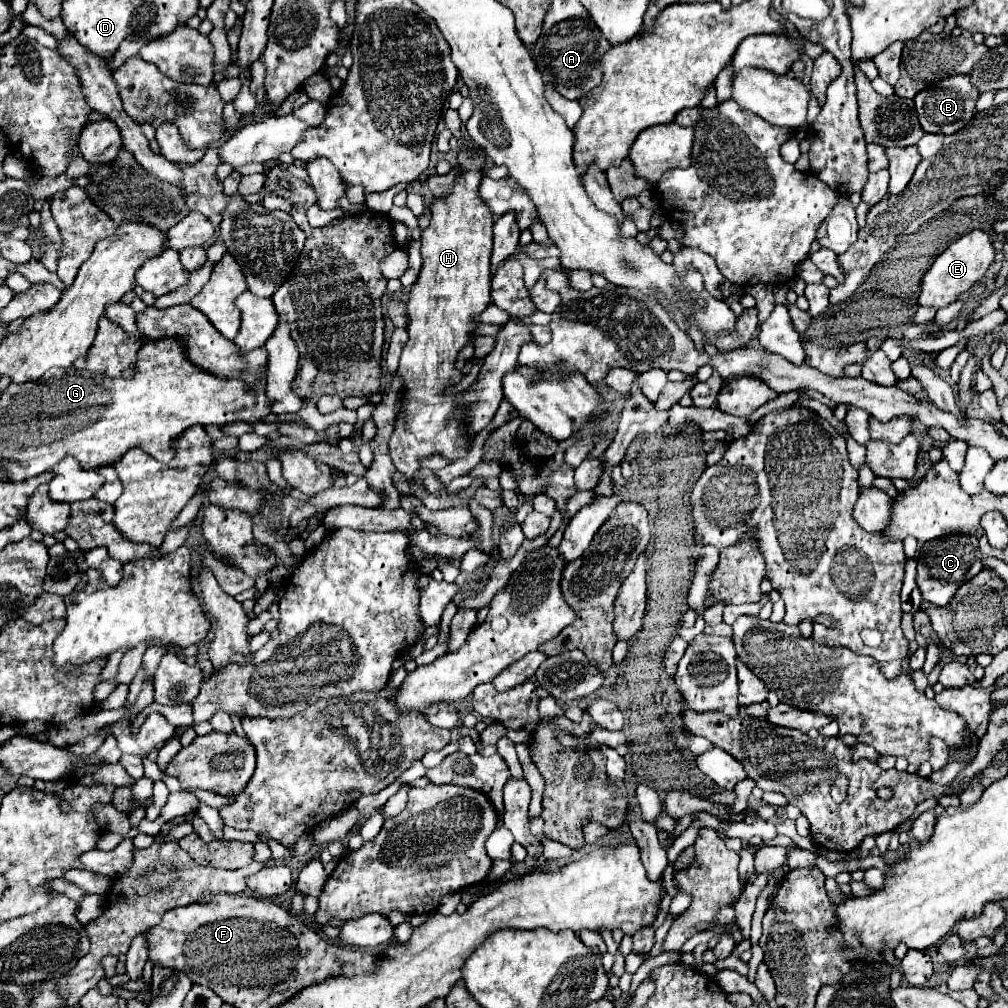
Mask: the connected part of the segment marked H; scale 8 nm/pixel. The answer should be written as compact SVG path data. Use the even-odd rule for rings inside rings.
M464 143L458 151L458 169L460 177L454 181L450 195L432 199L430 203L430 225L422 231L422 269L418 275L418 281L412 285L410 297L408 297L408 343L400 357L398 375L404 381L404 399L400 407L400 415L396 419L394 433L390 437L390 459L398 471L402 471L406 477L412 477L414 471L420 469L420 459L432 453L438 453L444 459L462 459L468 455L472 441L466 435L466 429L462 427L460 419L448 421L448 415L456 407L456 399L460 395L444 395L444 391L458 381L462 381L462 373L454 367L458 351L472 341L470 333L476 327L472 323L474 315L480 315L488 303L490 303L490 255L492 255L492 225L494 215L488 209L488 205L480 199L478 187L484 177L486 167L486 155L472 143Z

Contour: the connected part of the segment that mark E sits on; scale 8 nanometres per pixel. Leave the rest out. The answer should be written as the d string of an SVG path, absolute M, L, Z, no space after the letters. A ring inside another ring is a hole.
M972 231L972 233L956 239L944 253L938 255L938 259L932 263L930 271L926 271L922 289L920 289L920 297L918 297L918 305L934 307L934 309L948 307L964 291L974 287L984 277L984 273L988 271L992 261L994 261L994 247L992 247L992 239L988 233Z

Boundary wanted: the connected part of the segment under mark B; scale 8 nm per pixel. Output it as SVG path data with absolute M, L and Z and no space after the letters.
M958 75L958 77L948 77L940 83L934 83L926 89L922 89L914 97L914 103L916 103L916 113L920 119L920 125L926 133L952 135L972 121L976 99L978 99L978 91L974 91L974 85L970 85L968 75Z

